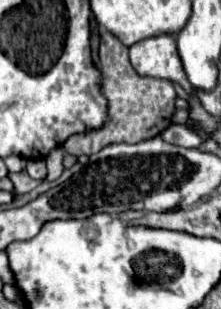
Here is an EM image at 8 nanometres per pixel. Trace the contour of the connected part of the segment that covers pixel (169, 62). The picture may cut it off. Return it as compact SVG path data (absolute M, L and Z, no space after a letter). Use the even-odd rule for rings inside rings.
M170 33L142 39L130 47L130 61L140 75L160 77L180 83L190 93L182 59L176 51L176 37Z

